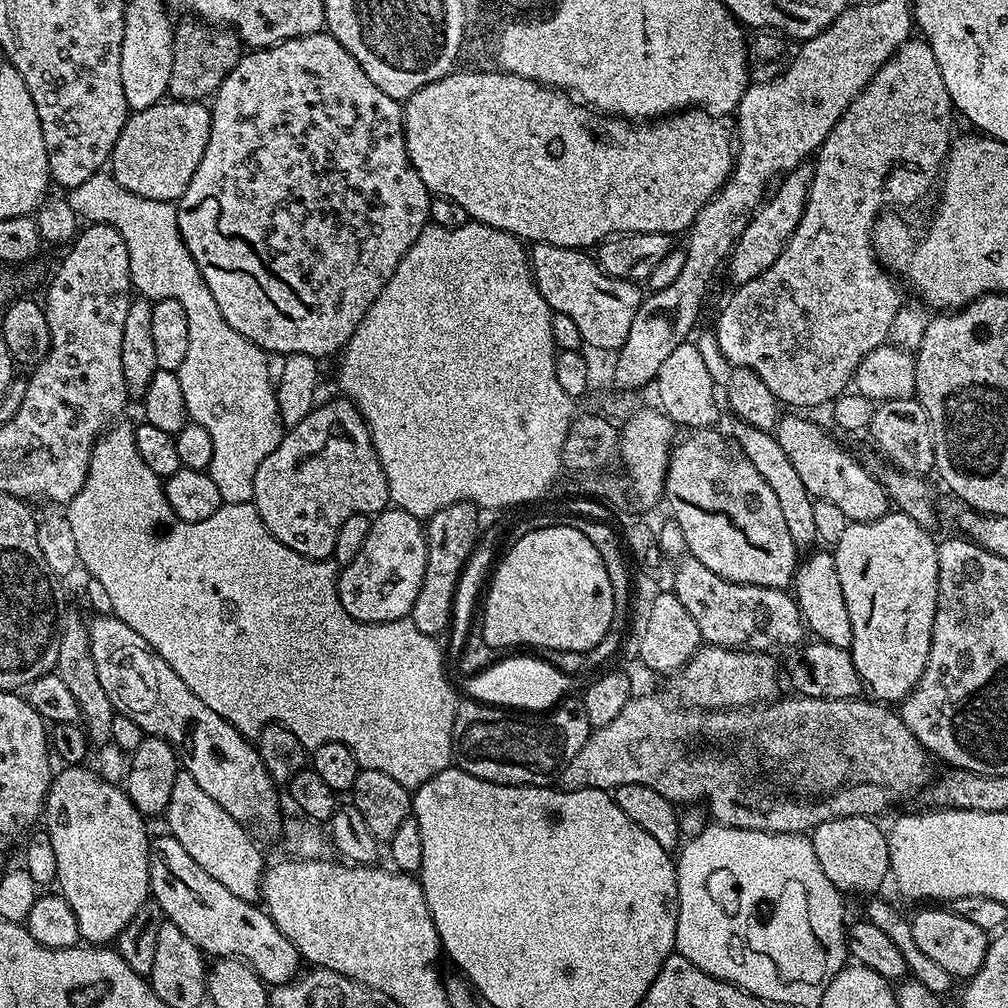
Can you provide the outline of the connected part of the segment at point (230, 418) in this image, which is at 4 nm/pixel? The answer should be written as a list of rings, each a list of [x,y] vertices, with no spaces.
[[[108,170],[95,172],[86,178],[86,182],[82,182],[82,186],[67,189],[66,198],[70,202],[70,210],[74,210],[81,221],[109,224],[122,234],[122,242],[126,242],[126,254],[130,254],[132,287],[143,299],[153,302],[173,300],[182,305],[182,310],[186,310],[190,347],[186,350],[186,359],[182,361],[178,375],[182,382],[182,398],[186,398],[188,418],[193,424],[206,426],[214,442],[214,458],[210,458],[210,466],[206,471],[210,478],[214,478],[221,501],[225,504],[249,503],[254,494],[254,474],[258,474],[262,458],[266,458],[266,454],[278,446],[286,431],[276,401],[276,385],[268,373],[269,353],[238,334],[238,330],[234,330],[230,322],[222,318],[222,310],[218,310],[218,302],[214,302],[210,286],[206,286],[190,250],[186,250],[186,242],[182,242],[175,203],[142,198],[119,188]]]

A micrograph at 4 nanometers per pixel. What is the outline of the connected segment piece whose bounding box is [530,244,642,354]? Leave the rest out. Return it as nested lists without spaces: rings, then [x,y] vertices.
[[[532,244],[530,248],[532,277],[536,280],[542,298],[552,307],[553,312],[568,315],[578,325],[578,334],[582,334],[587,347],[601,348],[609,354],[615,353],[626,342],[626,334],[630,334],[630,325],[634,322],[634,314],[638,314],[638,306],[642,299],[637,285],[630,280],[619,280],[601,270],[599,264],[587,251],[578,248],[563,248],[553,244]]]

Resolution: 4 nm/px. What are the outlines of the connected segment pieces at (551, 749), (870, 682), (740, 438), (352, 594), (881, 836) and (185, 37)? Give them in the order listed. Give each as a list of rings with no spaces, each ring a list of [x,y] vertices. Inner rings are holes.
[[[461,699],[456,705],[452,731],[455,767],[495,784],[551,785],[559,777],[560,769],[586,746],[594,731],[590,718],[586,718],[583,699],[568,699],[561,699],[543,714]]]
[[[889,510],[877,520],[857,520],[845,523],[842,538],[834,545],[836,573],[850,614],[852,631],[852,661],[861,681],[880,702],[902,702],[918,686],[930,658],[934,614],[938,606],[938,550],[937,541],[927,527],[905,512]]]
[[[733,419],[731,423],[730,436],[737,449],[748,459],[750,466],[754,466],[754,470],[758,470],[762,478],[766,478],[766,486],[774,490],[778,498],[778,507],[782,509],[786,527],[790,530],[790,538],[796,543],[797,549],[804,550],[808,547],[811,549],[813,547],[811,544],[817,543],[818,540],[814,530],[814,498],[806,490],[806,485],[803,484],[802,477],[794,470],[790,458],[786,458],[786,450],[778,446],[772,432],[763,432],[737,419]]]
[[[395,506],[375,513],[364,545],[338,572],[336,589],[342,606],[346,606],[346,614],[364,624],[405,619],[411,613],[414,598],[418,598],[418,590],[422,590],[427,557],[428,538],[421,517],[406,514],[406,510]]]
[[[843,816],[842,818],[834,818],[830,822],[822,822],[816,828],[812,829],[810,839],[814,846],[814,854],[818,854],[818,863],[822,865],[822,870],[826,874],[826,878],[830,878],[830,882],[834,882],[834,886],[841,894],[849,894],[848,892],[872,892],[868,894],[876,894],[880,887],[887,881],[890,876],[890,850],[888,849],[888,838],[885,829],[876,825],[877,821],[870,816]]]
[[[184,18],[172,34],[172,69],[168,96],[174,100],[207,101],[215,97],[226,74],[238,66],[242,55],[240,36],[227,26],[213,26],[199,18]]]

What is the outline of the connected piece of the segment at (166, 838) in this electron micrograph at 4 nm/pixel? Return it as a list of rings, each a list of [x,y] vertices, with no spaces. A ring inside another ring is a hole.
[[[171,834],[163,835],[153,835],[148,841],[148,886],[151,899],[162,916],[164,912],[163,919],[178,926],[178,930],[182,930],[201,952],[213,952],[216,958],[243,960],[259,974],[265,985],[289,984],[301,975],[300,952],[294,942],[274,926],[263,907],[238,898],[238,894],[230,894],[226,886],[210,878],[210,874],[182,850]]]

